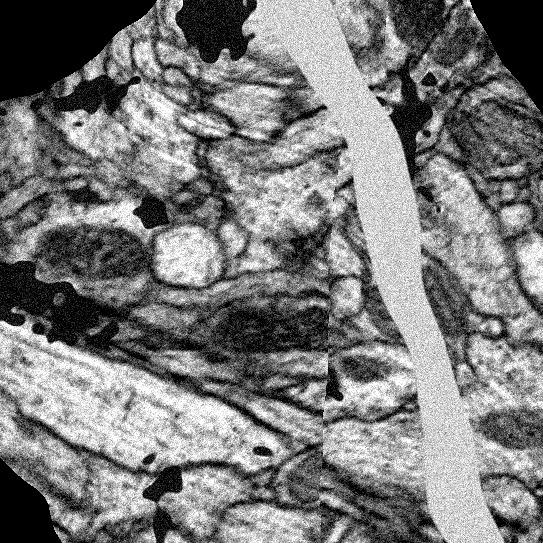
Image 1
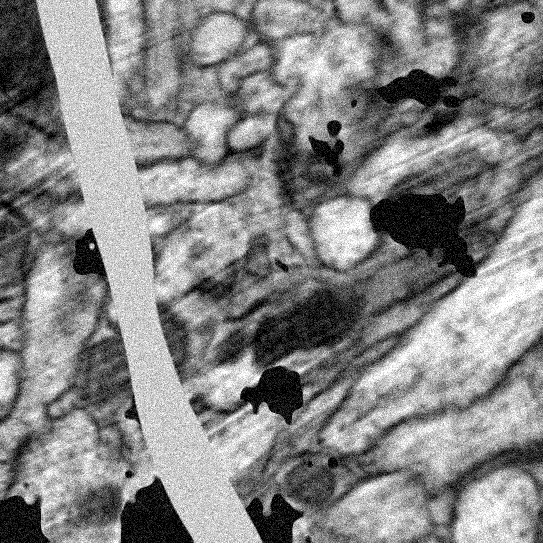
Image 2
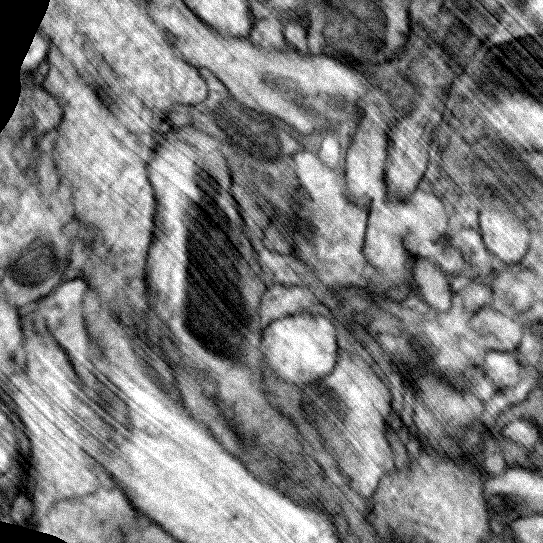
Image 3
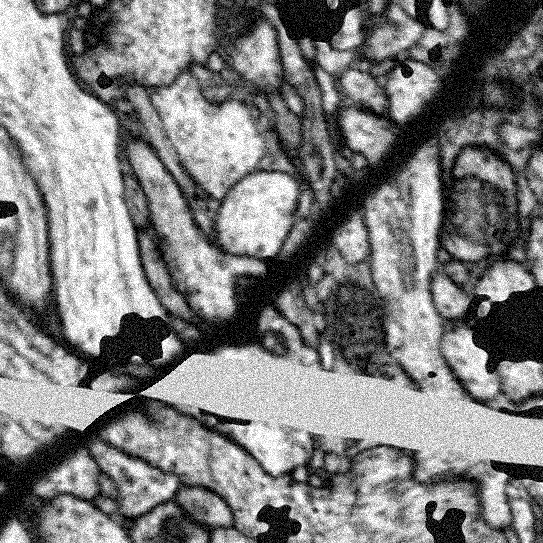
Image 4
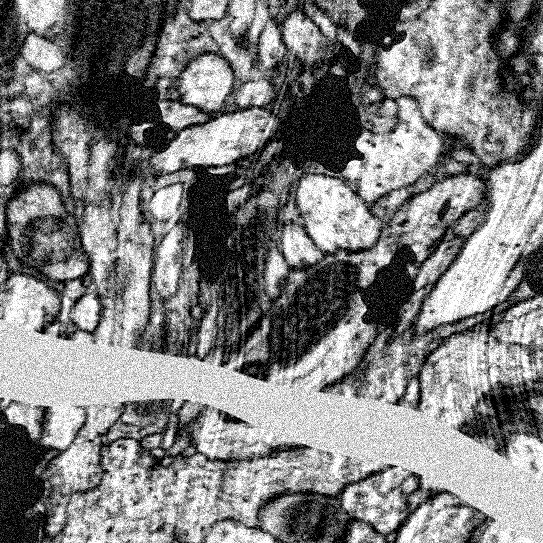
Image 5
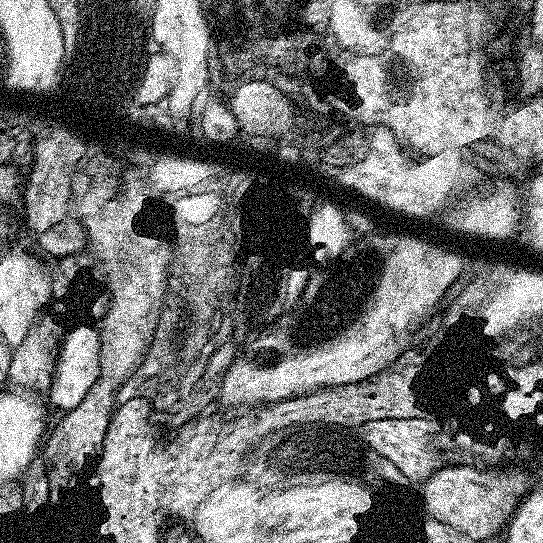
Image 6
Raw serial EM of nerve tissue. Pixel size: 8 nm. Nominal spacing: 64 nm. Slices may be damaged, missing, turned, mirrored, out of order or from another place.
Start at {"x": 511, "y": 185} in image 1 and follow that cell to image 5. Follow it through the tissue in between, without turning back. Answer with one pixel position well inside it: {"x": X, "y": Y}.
{"x": 75, "y": 290}

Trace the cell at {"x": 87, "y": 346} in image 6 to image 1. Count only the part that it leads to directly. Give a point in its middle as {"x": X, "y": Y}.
{"x": 537, "y": 264}

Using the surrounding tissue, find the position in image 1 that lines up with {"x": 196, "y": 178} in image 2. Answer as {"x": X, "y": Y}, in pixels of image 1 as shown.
{"x": 290, "y": 143}

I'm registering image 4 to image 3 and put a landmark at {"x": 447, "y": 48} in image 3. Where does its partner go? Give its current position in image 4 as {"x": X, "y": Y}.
{"x": 487, "y": 100}

